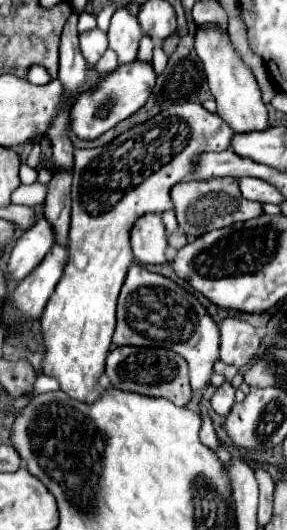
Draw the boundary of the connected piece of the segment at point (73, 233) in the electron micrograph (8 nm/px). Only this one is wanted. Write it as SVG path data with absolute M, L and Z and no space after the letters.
M198 103L172 105L158 113L154 119L132 127L114 141L96 149L74 151L74 183L72 183L72 223L68 241L68 267L52 293L42 323L44 359L42 373L58 379L60 389L82 403L94 403L100 397L98 377L104 373L104 361L110 351L114 323L116 323L116 299L124 283L126 271L132 263L130 229L134 221L144 213L162 213L174 209L170 199L170 187L186 181L194 175L196 157L204 151L224 151L230 147L232 127L220 119L220 115L206 111Z

